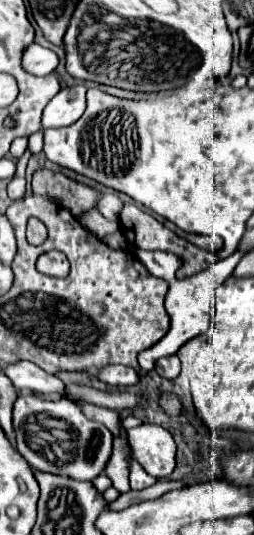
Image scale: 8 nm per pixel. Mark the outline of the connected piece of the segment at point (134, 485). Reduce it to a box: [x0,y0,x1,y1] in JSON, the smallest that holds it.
[129,460,157,490]

